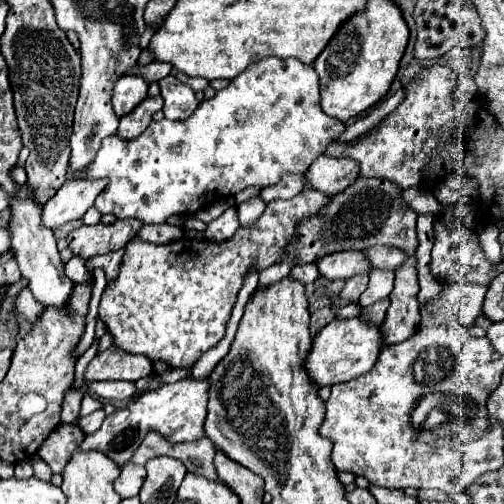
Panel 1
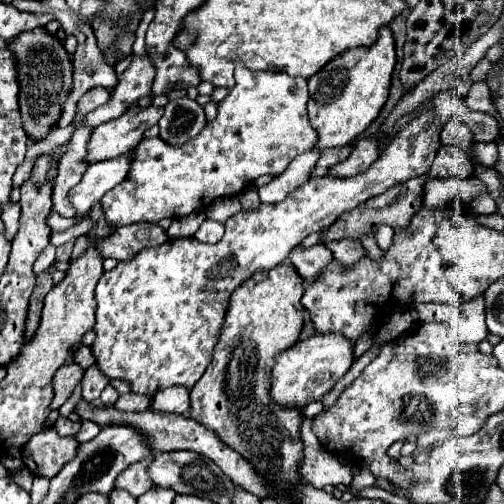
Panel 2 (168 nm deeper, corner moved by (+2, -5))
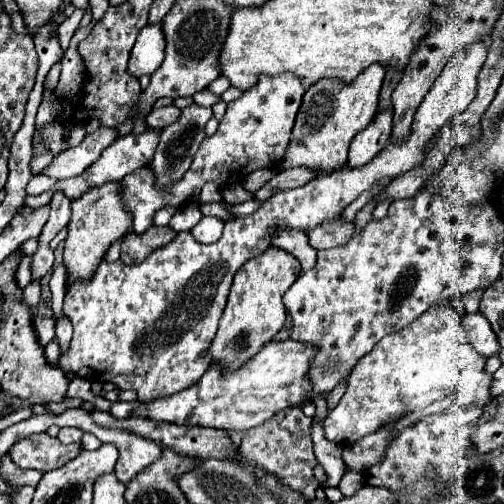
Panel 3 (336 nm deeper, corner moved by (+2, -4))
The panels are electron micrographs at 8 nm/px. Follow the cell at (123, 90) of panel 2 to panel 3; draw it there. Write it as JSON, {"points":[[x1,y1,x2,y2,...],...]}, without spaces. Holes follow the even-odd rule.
{"points":[[161,24,145,26,139,32,137,42,131,50,127,72,137,80,141,76,151,76,163,62,163,50,165,50,165,40]]}

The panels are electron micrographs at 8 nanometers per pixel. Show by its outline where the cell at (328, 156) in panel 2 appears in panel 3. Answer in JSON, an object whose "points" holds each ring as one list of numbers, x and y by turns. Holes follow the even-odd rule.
{"points":[[289,168,283,170,279,174,275,174,259,192,257,198,259,200,267,200,273,194,281,192,281,190,291,190,291,188,299,188,301,184,307,184,309,180,313,180,315,174,309,168]]}

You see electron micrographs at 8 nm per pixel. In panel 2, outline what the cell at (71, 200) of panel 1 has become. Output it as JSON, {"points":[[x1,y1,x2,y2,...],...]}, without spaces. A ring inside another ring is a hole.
{"points":[[133,149,119,157,93,163,89,167,83,179,69,191,69,201,77,209,77,217,83,217,93,207,93,203,97,203,107,191,111,191,125,179,131,161,133,161]]}

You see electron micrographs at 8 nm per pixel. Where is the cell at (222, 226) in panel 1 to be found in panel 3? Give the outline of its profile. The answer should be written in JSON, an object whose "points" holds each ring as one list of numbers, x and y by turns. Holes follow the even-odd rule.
{"points":[[205,216,199,220,197,226,193,226,191,234,197,242,201,244,213,244,221,238,221,232,223,232,223,220,221,218,215,218,215,216]]}

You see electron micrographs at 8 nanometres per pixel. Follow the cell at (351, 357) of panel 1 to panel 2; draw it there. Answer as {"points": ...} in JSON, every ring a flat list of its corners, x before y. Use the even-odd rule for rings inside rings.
{"points":[[341,333,333,335,313,335,305,341,297,341,291,349,281,351,277,355,271,375,271,397,281,407,297,407,303,409,305,405,319,401,325,393,333,389,333,385,349,371,353,365,353,345]]}

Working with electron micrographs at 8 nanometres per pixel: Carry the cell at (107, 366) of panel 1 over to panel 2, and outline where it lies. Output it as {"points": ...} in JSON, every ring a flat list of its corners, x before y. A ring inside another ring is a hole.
{"points":[[65,363,61,365,53,375,53,398,51,410,59,409,72,395,76,385,83,379,84,370,76,363]]}

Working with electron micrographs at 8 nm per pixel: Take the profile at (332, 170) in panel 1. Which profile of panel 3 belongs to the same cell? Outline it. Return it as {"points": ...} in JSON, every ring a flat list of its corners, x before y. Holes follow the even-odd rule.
{"points":[[391,110,379,112,375,120,353,138,349,146,347,166,349,168,365,166,377,152,381,152,387,146,389,138,391,138]]}

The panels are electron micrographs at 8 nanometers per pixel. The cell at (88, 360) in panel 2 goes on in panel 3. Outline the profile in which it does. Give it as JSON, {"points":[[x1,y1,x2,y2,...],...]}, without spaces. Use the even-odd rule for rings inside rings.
{"points":[[35,312,33,320,35,320,35,326,37,326,37,338,39,338,41,346,47,346,55,338,55,318,41,318]]}

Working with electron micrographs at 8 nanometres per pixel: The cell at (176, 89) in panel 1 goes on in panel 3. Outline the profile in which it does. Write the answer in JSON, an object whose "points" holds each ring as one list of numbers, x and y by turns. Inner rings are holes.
{"points":[[191,104,181,110,181,116,173,124,167,124,159,132,159,146,155,150,151,166,153,170,157,170,157,178,161,178,161,182,171,182,173,178,181,178,181,174,185,174,185,170,191,166,193,154,197,152,201,140,205,138,205,124,211,116,213,116,211,108]]}

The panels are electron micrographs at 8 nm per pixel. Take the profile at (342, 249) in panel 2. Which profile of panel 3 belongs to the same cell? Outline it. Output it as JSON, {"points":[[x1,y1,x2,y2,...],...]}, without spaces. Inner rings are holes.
{"points":[[337,218,333,222,323,222,321,226,309,230,307,234,309,234,309,244,315,250,345,246,353,236,353,222,343,222,341,218]]}

